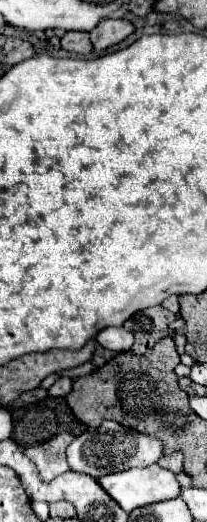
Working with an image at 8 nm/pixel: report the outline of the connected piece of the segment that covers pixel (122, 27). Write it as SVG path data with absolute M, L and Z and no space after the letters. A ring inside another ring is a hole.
M106 19L100 21L94 31L90 31L90 39L94 45L94 51L104 51L120 41L124 41L134 31L134 25L126 19Z

